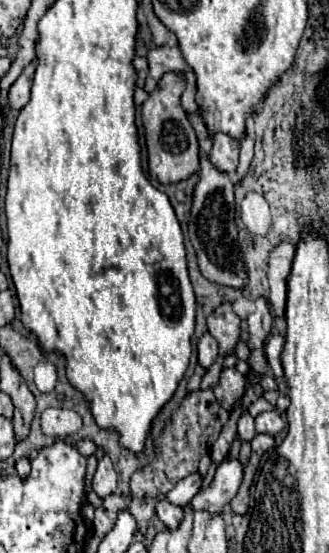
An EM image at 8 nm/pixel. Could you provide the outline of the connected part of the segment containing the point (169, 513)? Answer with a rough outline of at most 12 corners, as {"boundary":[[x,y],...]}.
{"boundary":[[158,497],[156,515],[166,527],[178,527],[182,507]]}

